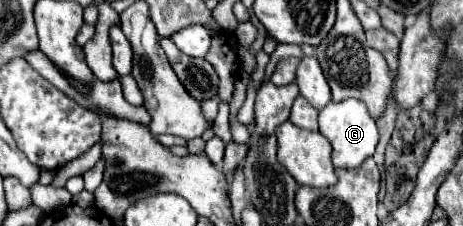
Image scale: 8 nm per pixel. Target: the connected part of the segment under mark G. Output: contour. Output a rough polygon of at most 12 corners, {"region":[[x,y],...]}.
{"region":[[329,101],[319,133],[333,165],[359,167],[379,131],[363,101]]}

